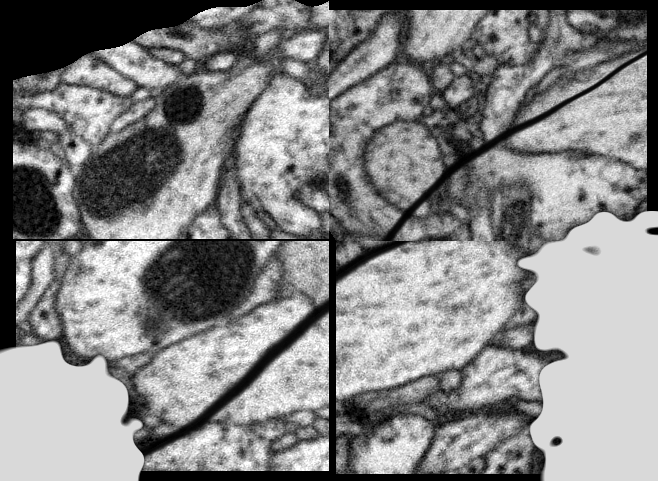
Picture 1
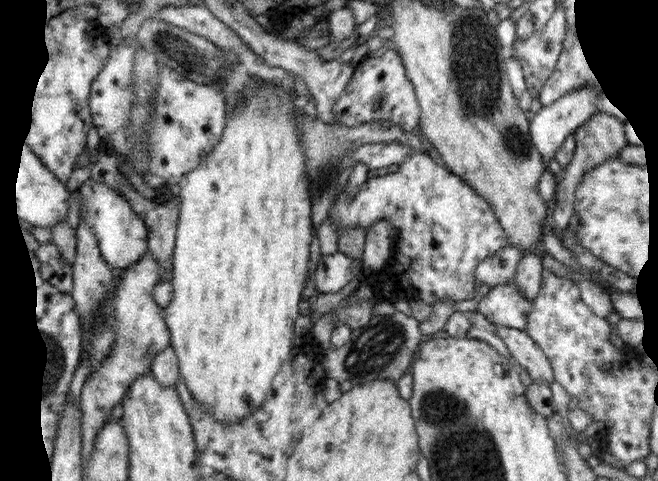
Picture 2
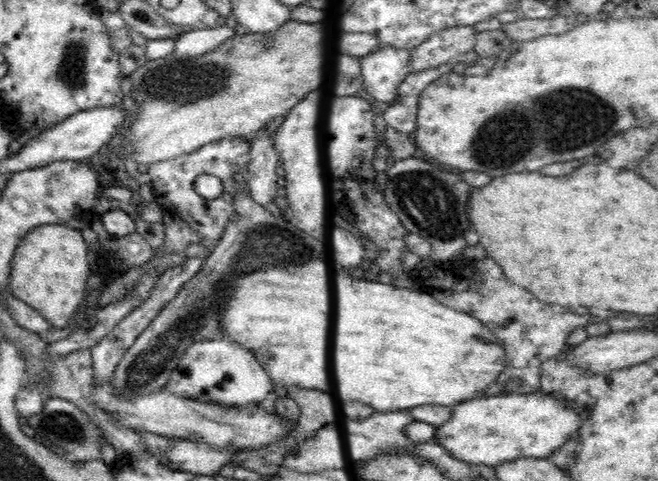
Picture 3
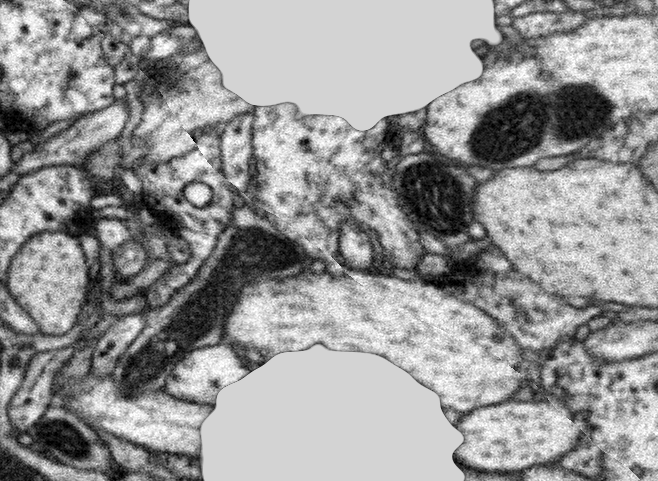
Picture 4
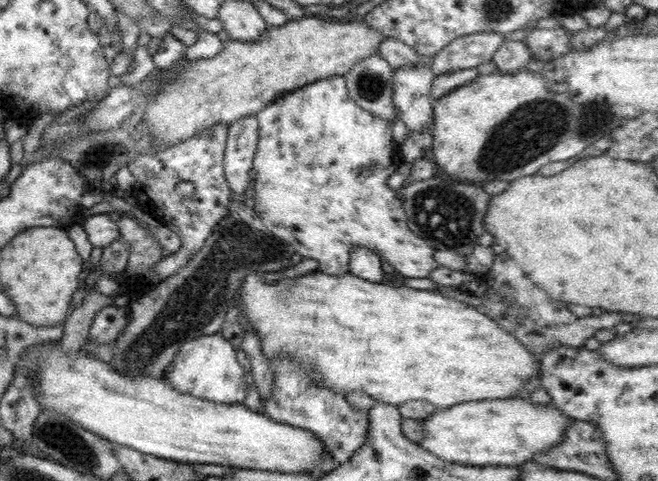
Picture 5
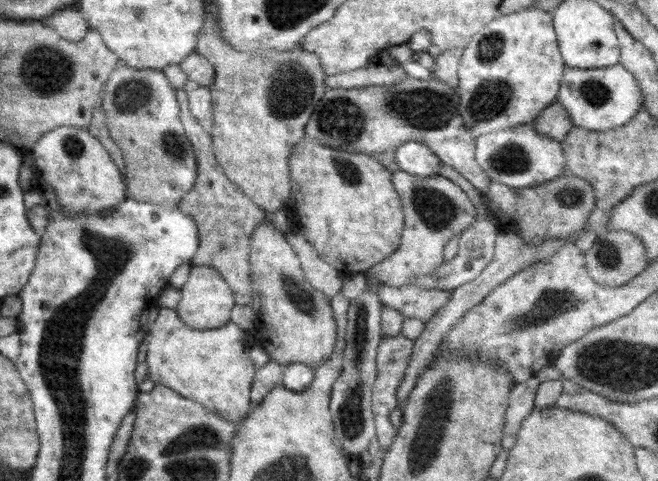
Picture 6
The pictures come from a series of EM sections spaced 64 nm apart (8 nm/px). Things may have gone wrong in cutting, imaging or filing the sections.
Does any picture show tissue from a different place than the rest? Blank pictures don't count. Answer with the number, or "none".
6

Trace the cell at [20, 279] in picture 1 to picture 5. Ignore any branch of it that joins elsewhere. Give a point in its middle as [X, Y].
[411, 101]

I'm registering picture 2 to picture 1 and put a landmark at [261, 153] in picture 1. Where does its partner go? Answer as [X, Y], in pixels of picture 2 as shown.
[439, 196]

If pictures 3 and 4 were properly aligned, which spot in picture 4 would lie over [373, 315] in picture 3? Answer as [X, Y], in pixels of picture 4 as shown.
[396, 320]

